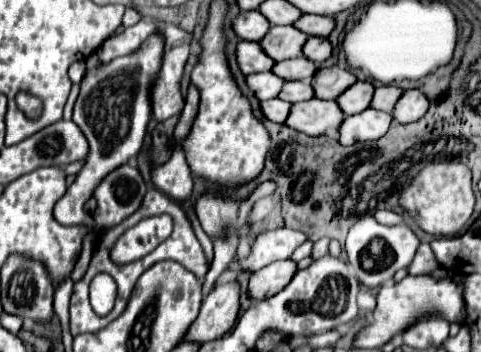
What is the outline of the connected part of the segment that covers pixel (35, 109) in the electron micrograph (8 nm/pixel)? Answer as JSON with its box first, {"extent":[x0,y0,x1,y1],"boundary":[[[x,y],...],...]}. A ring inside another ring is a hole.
{"extent":[16,92,42,119],"boundary":[[[20,92],[16,96],[16,104],[30,119],[37,119],[41,115],[42,101],[28,92]]]}

